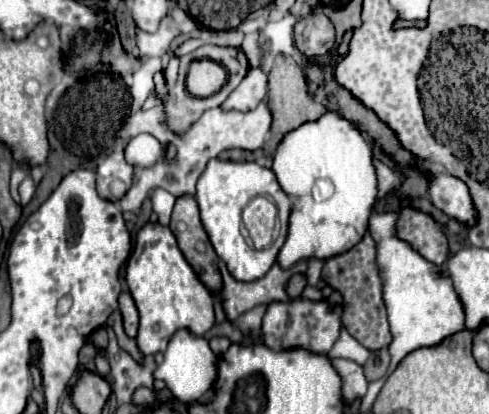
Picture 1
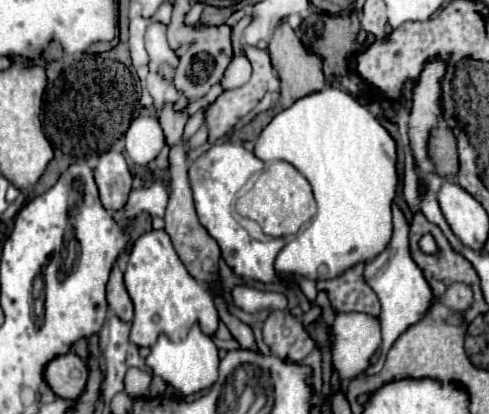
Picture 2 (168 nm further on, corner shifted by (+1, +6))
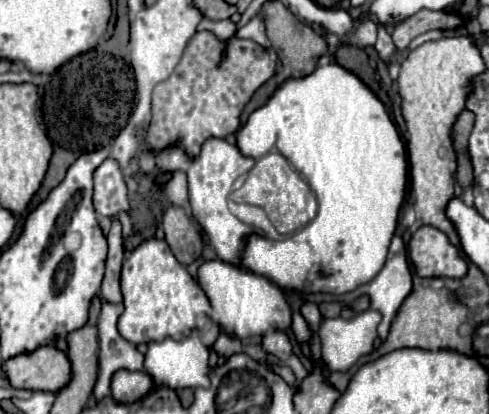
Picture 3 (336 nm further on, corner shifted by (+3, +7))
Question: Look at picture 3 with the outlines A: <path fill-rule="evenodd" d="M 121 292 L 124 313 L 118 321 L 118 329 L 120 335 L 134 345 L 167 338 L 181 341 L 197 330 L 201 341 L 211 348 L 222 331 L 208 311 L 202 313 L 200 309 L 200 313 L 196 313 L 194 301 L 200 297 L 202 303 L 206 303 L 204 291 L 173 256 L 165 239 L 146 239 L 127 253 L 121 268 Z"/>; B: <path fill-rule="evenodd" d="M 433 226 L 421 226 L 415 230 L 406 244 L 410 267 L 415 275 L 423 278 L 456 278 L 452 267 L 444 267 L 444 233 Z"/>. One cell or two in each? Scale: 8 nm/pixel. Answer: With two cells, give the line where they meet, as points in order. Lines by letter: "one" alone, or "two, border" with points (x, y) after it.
A: one
B: one

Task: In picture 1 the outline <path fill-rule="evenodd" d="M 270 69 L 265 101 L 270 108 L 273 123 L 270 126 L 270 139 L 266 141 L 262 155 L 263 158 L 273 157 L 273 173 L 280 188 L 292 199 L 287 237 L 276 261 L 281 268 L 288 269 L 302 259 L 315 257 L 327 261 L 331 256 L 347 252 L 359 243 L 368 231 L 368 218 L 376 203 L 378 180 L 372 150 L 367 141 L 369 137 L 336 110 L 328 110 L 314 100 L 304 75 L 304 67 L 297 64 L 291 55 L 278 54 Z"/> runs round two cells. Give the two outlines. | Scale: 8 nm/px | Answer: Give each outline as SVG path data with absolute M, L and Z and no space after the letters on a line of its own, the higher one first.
M278 54L270 69L268 73L268 95L265 101L270 108L273 123L270 126L270 139L266 141L266 145L262 149L263 158L273 157L276 147L280 141L283 141L283 137L288 132L296 130L300 125L306 124L307 121L319 120L319 117L328 111L322 103L314 100L304 75L304 67L297 64L296 59L291 55Z
M329 109L319 120L307 121L296 130L288 132L283 141L280 141L273 155L272 170L280 188L292 199L287 237L276 261L281 268L292 268L296 262L312 257L327 261L331 256L350 250L368 231L368 218L373 211L378 192L376 168L373 166L368 138L346 117Z

